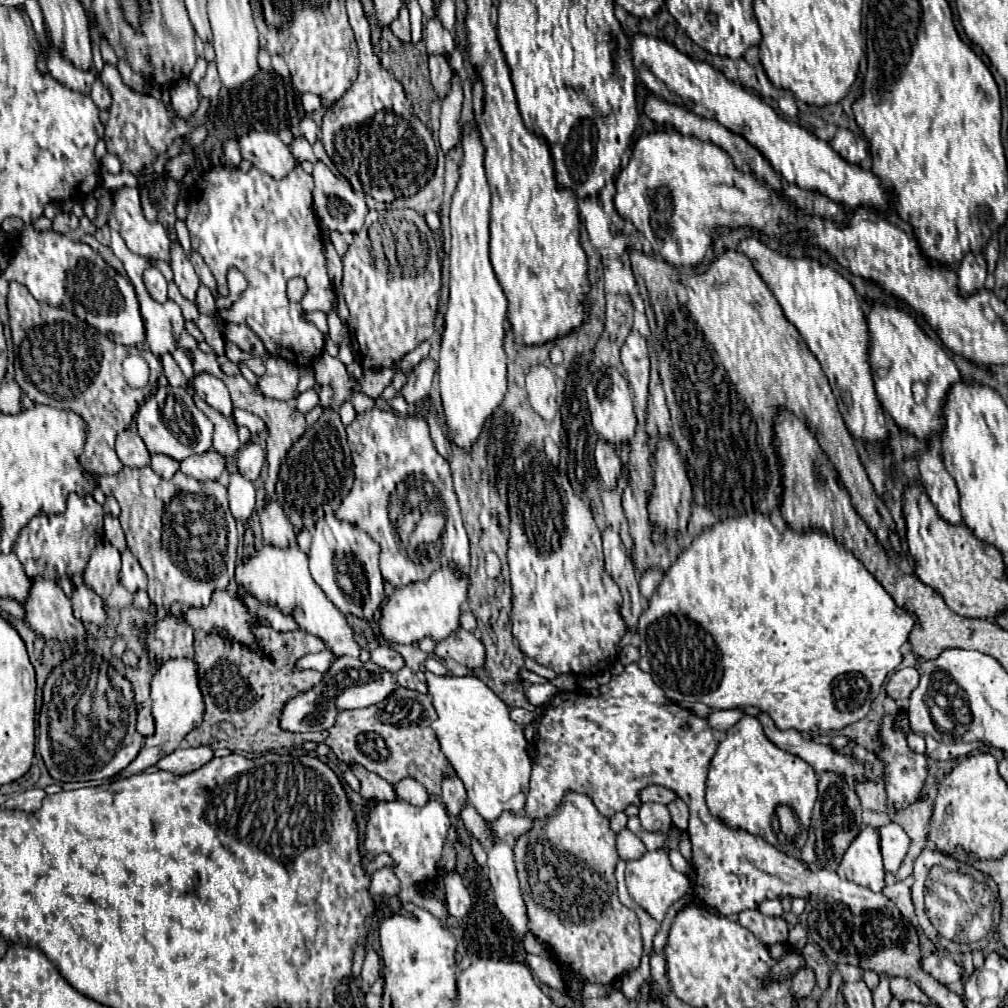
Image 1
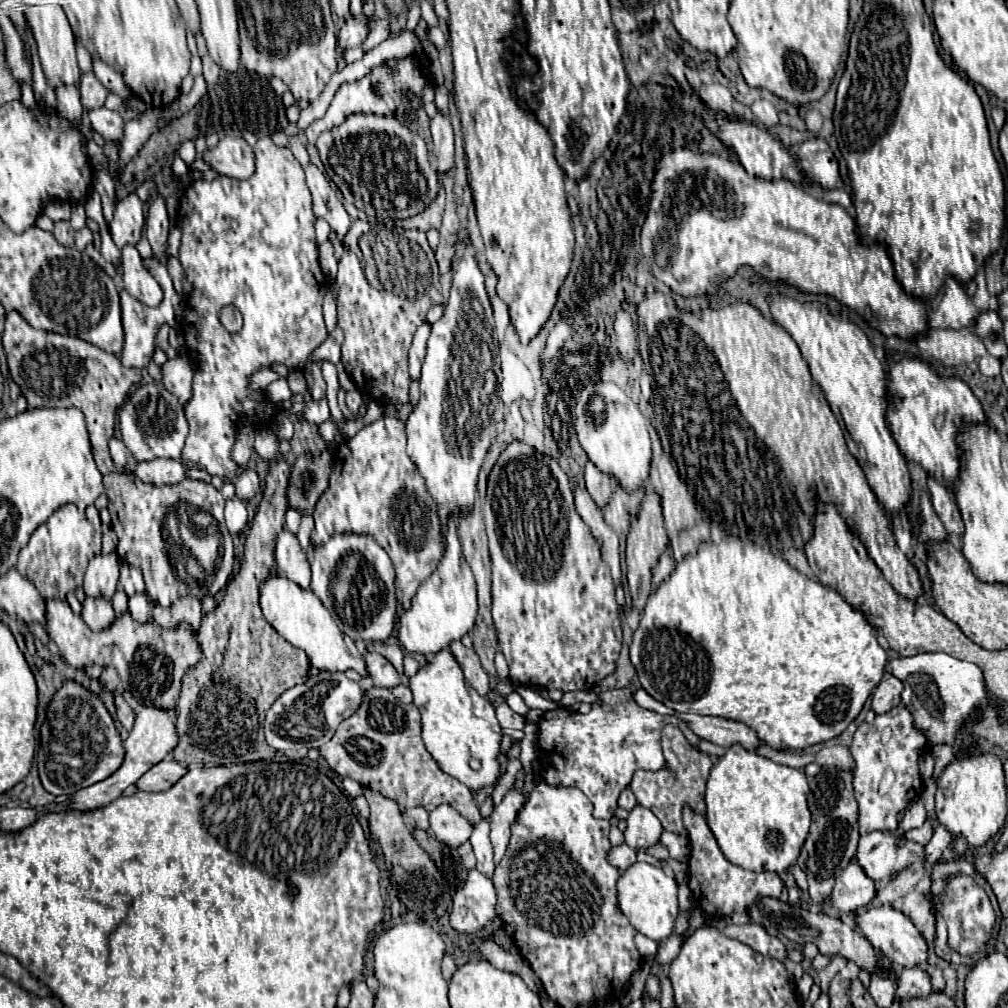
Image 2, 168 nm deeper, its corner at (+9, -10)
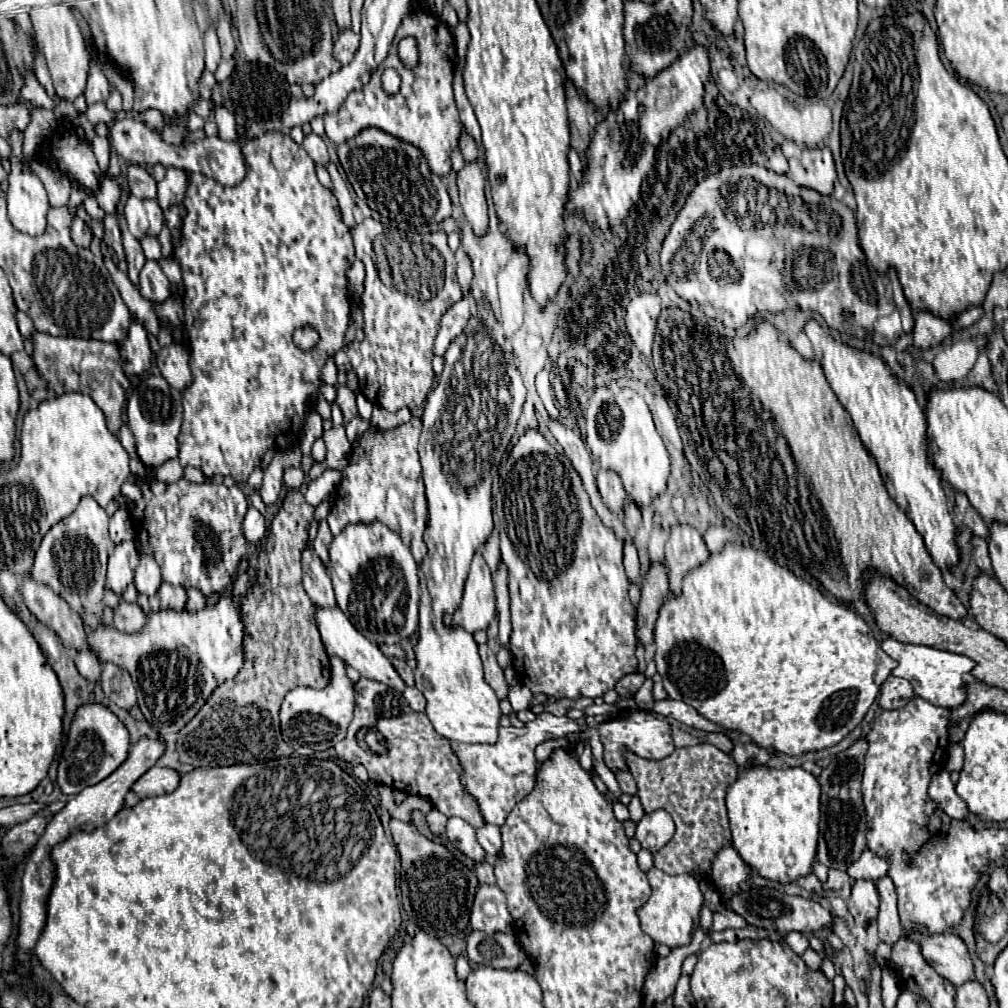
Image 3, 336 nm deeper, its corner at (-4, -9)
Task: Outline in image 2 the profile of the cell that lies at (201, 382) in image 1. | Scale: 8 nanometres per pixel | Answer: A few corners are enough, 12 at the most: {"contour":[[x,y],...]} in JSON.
{"contour":[[186,354],[160,366],[162,386],[182,406],[190,400],[192,366]]}

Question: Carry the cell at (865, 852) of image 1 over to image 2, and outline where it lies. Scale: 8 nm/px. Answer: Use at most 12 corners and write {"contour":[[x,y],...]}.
{"contour":[[852,860],[836,880],[832,906],[840,914],[866,908],[874,880]]}

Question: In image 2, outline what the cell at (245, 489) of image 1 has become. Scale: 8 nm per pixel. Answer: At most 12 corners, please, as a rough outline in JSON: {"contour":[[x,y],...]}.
{"contour":[[240,498],[226,500],[226,526],[240,534],[248,524]]}

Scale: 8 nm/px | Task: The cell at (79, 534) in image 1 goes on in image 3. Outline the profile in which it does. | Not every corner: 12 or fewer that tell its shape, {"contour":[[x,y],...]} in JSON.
{"contour":[[93,497],[43,537],[31,577],[101,625],[109,515]]}

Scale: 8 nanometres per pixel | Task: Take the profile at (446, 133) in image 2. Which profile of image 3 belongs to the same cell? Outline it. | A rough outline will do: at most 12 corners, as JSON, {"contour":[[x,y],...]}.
{"contour":[[475,161],[457,171],[459,201],[475,235],[487,231],[485,181]]}

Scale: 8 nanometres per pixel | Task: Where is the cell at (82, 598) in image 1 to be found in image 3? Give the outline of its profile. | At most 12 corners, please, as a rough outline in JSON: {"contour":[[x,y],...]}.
{"contour":[[121,601],[113,611],[113,627],[137,633],[147,613],[137,603]]}

